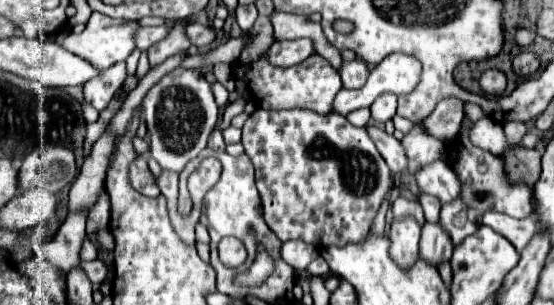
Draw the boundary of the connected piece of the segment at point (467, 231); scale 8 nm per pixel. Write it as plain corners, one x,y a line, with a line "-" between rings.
466,118
462,122
460,134
454,140
452,148
456,150
456,160
452,160
452,170
460,180
460,196
454,202
448,202
440,210
440,222
448,230
454,244
460,244
466,236
474,234
480,226
480,218
488,210
496,210
508,216
526,218
532,212
532,190
526,182
512,182
504,168
504,158
498,158
482,148
476,148
470,142
472,122

